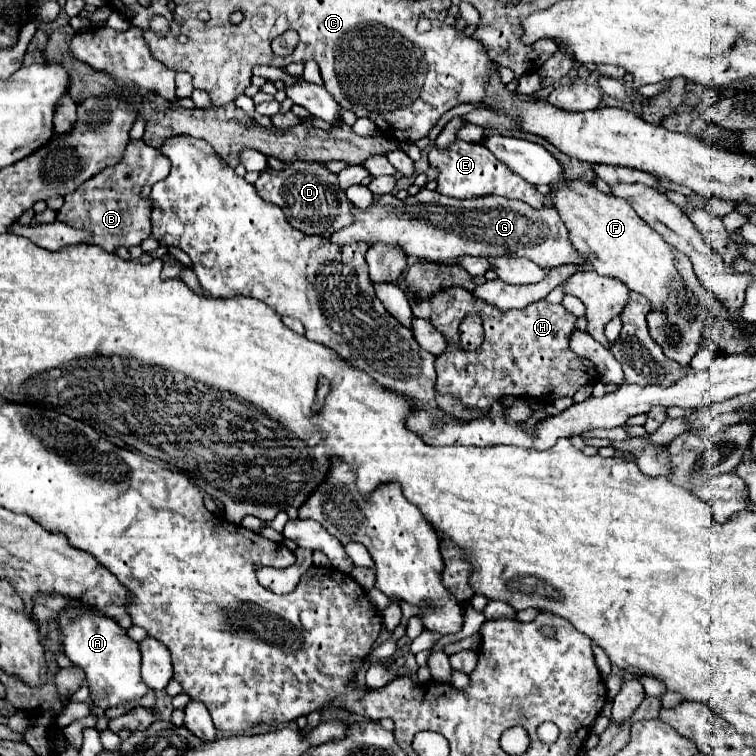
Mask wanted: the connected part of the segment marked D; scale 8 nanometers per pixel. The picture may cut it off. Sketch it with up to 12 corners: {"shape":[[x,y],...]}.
{"shape":[[295,161],[255,189],[307,235],[353,221],[337,175]]}

